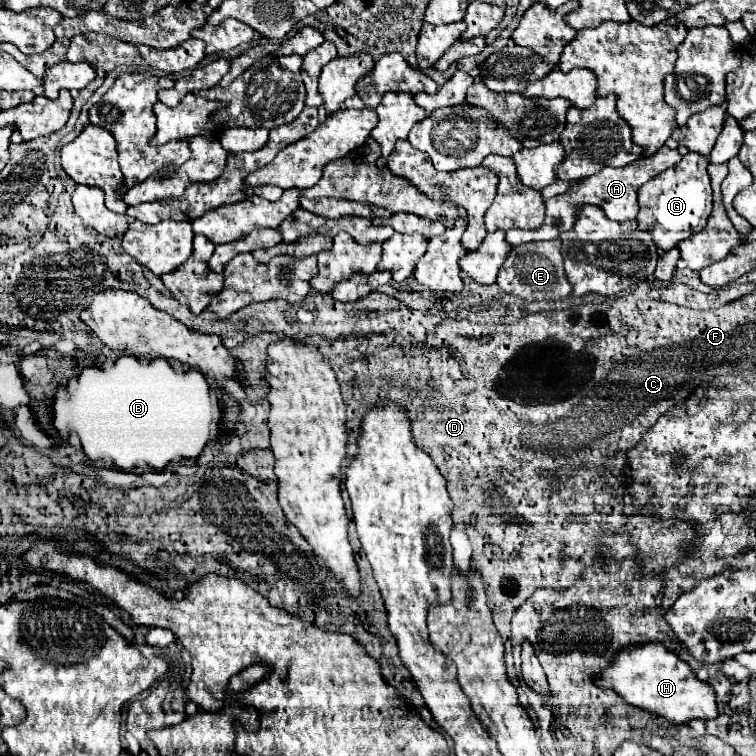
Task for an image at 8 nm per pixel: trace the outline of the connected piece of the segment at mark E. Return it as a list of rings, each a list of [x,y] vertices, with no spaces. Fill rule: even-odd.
[[[561,240],[549,242],[529,242],[515,246],[509,256],[505,258],[499,274],[497,284],[503,292],[523,298],[525,302],[537,300],[563,300],[571,294],[571,284],[565,278],[563,270],[563,256],[561,256]]]

